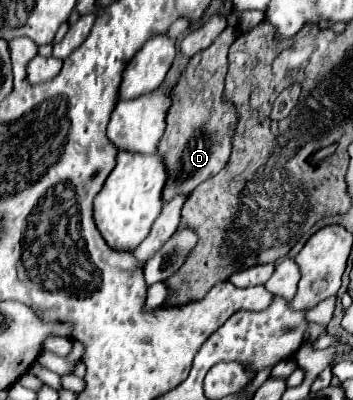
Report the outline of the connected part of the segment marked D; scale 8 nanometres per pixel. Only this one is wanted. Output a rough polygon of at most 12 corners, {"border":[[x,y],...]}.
{"border":[[225,29],[171,93],[159,155],[163,203],[189,195],[231,155]]}

